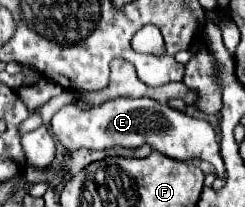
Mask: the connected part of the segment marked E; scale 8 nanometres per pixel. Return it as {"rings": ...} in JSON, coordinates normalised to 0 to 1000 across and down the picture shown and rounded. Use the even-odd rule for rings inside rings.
{"rings":[[[473,469],[384,527],[327,527],[310,498],[286,498],[286,507],[261,507],[212,565],[204,623],[212,623],[212,652],[261,700],[278,739],[335,710],[433,720],[433,710],[490,700],[490,710],[555,720],[580,700],[612,700],[629,729],[686,749],[718,778],[755,783],[800,758],[837,773],[873,802],[890,855],[918,855],[922,821],[898,749],[898,700],[882,691],[882,633],[857,614],[857,594],[833,575],[792,575],[612,469],[571,469],[571,478]],[[735,614],[751,614],[743,643],[735,643]]]}

